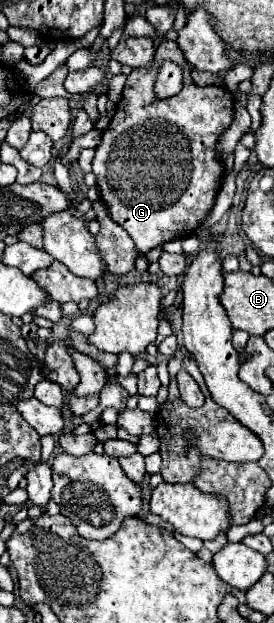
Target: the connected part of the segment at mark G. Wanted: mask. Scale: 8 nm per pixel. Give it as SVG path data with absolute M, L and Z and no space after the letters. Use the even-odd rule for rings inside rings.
M160 40L152 66L134 68L126 78L122 100L96 148L92 172L98 176L110 218L130 234L140 254L170 240L192 236L212 212L226 174L216 146L232 116L232 92L220 86L196 86L174 40ZM164 60L172 60L184 70L184 86L176 96L156 100L154 82Z

